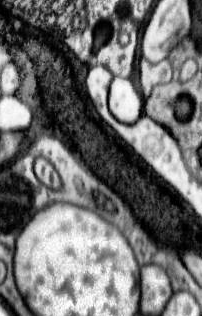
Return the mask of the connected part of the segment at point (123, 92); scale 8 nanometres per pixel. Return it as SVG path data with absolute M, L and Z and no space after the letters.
M115 77L109 89L109 111L117 121L133 125L143 113L143 97L131 79Z

